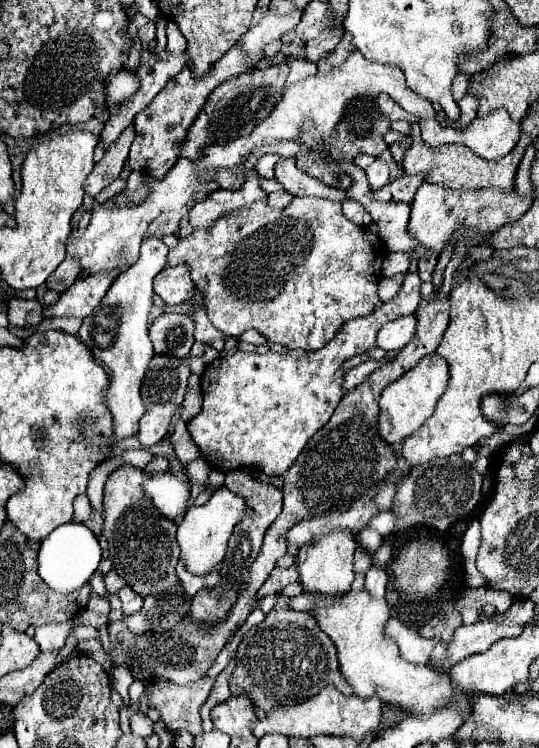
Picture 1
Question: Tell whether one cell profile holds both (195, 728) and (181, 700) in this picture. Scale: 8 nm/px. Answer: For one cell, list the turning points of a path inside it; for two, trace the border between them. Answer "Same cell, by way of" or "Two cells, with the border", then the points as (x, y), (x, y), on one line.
Same cell, by way of (186, 712)

